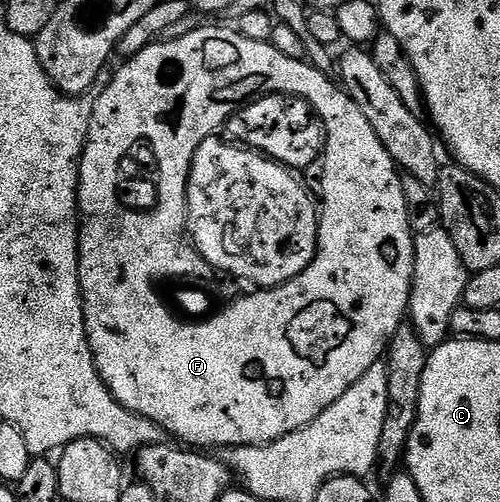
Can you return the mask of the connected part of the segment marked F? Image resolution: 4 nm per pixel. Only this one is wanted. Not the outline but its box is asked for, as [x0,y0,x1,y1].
[78,26,415,448]

